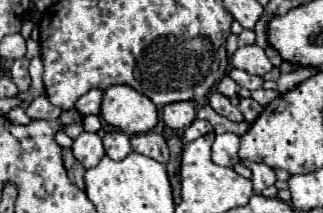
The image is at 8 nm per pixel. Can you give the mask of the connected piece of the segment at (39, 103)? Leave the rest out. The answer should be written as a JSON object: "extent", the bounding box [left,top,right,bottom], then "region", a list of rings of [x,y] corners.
{"extent":[26,94,62,120],"region":[[[42,94],[30,102],[30,106],[26,108],[26,114],[34,120],[56,120],[62,114],[62,110],[52,106],[46,94]]]}

